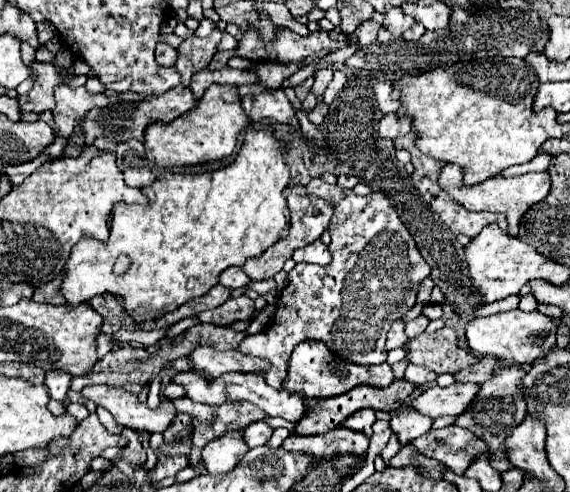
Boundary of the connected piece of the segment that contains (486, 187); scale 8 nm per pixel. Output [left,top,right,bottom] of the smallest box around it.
[438,165,550,237]

